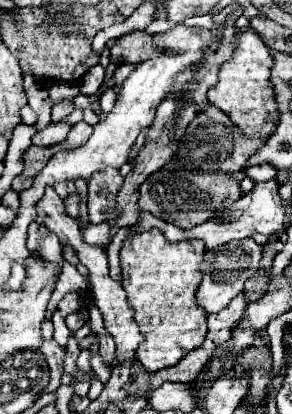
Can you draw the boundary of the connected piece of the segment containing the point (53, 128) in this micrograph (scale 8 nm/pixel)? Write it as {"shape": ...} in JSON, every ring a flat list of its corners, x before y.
{"shape":[[60,120,56,124,50,124,44,130,38,130,34,134,32,144,34,146,54,146,54,144,60,144,62,140,66,140,70,128,72,128,72,124,66,122,66,120]]}

